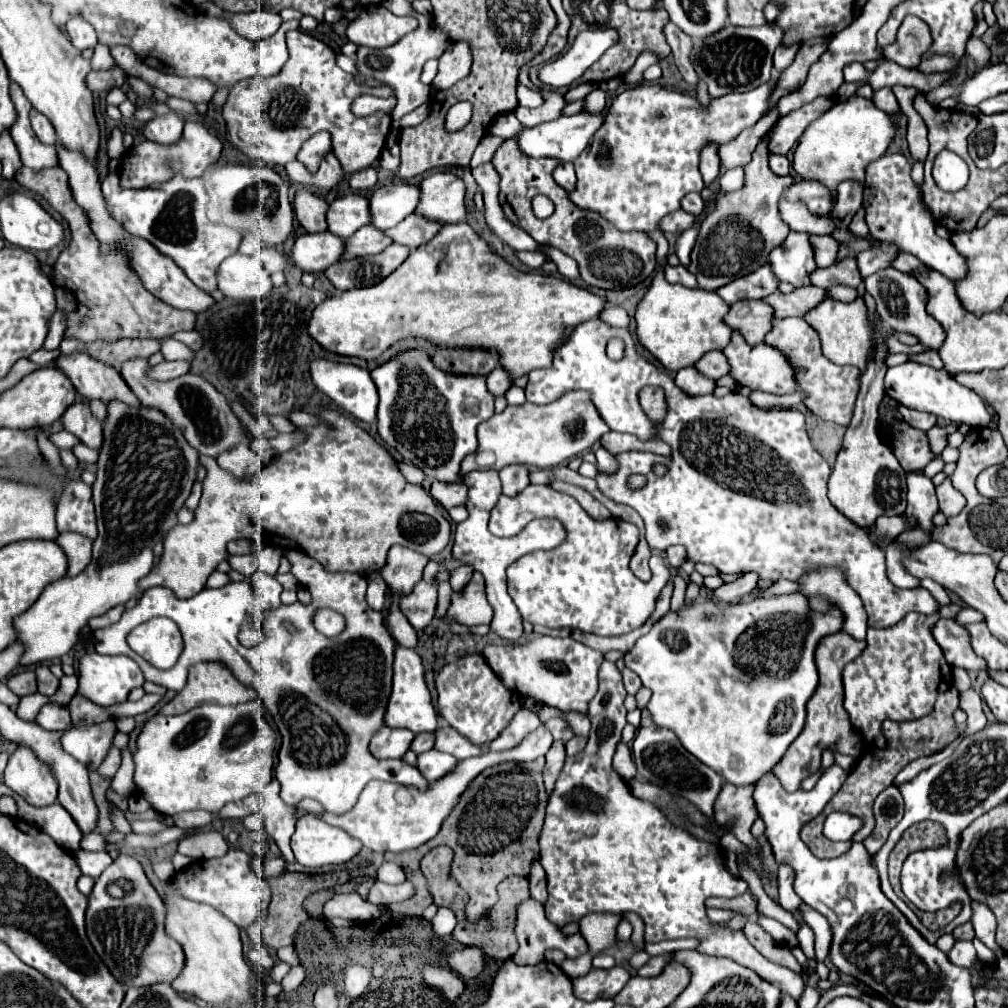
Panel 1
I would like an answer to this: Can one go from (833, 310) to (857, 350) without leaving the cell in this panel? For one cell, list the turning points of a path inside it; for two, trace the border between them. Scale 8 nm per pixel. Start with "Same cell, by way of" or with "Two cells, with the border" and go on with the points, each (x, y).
Same cell, by way of (854, 322)

